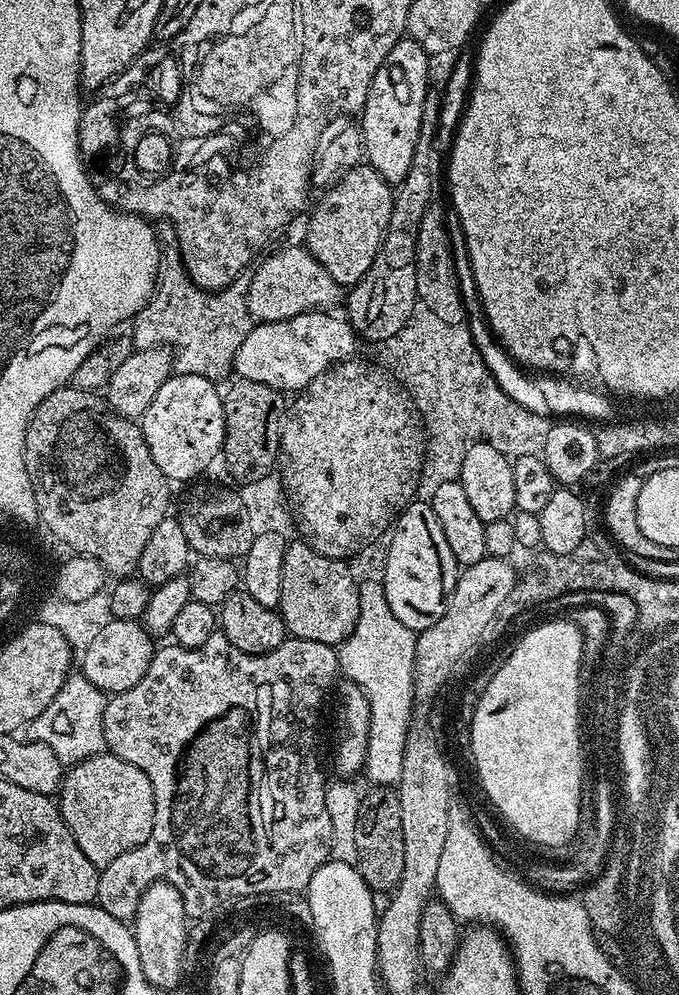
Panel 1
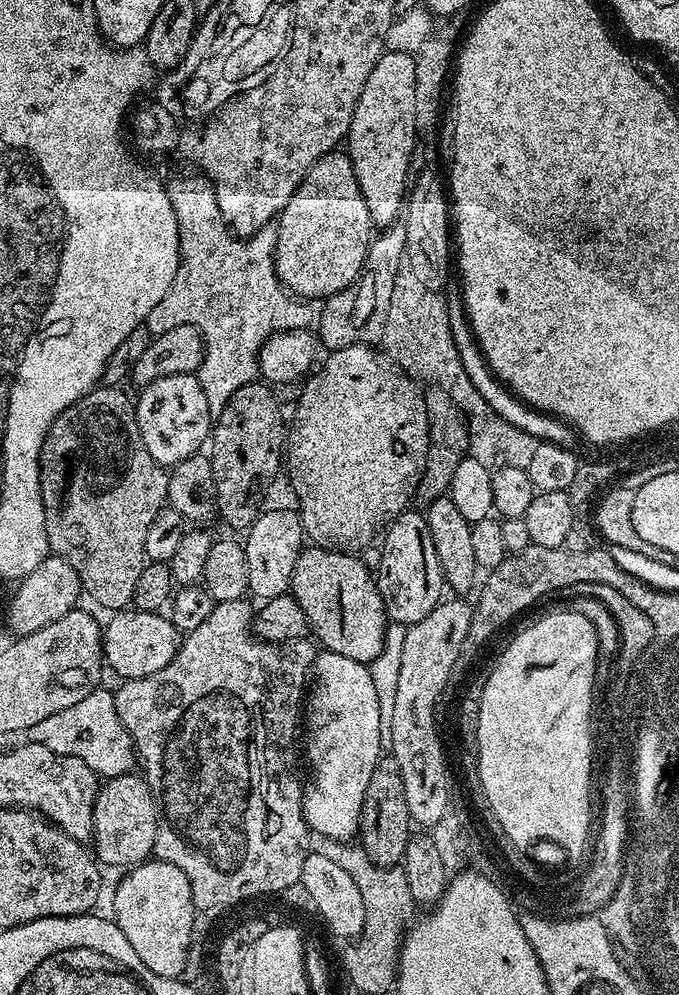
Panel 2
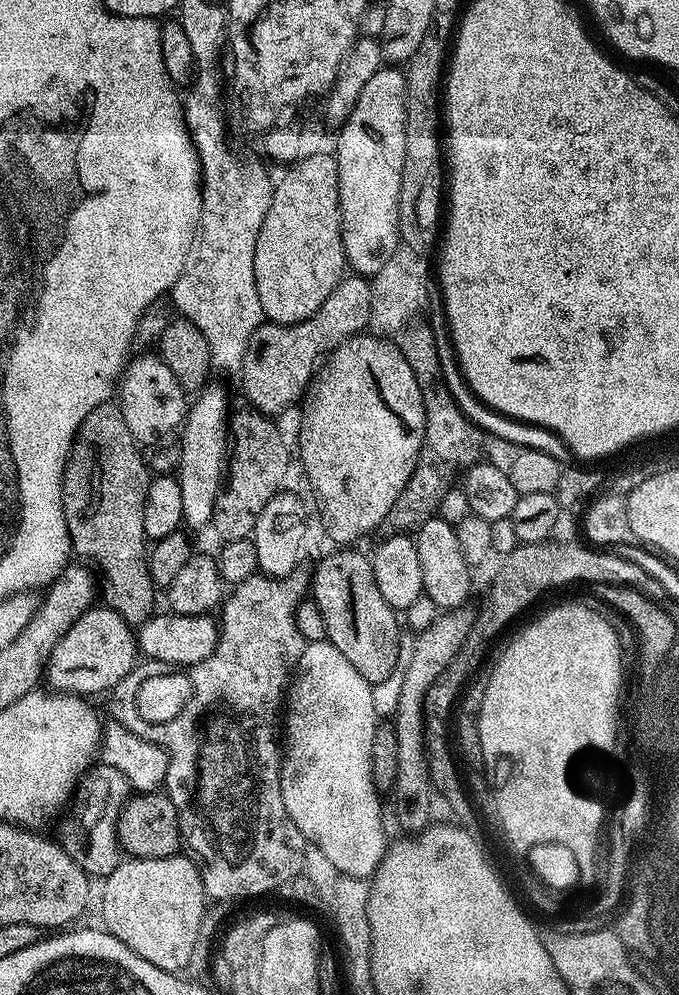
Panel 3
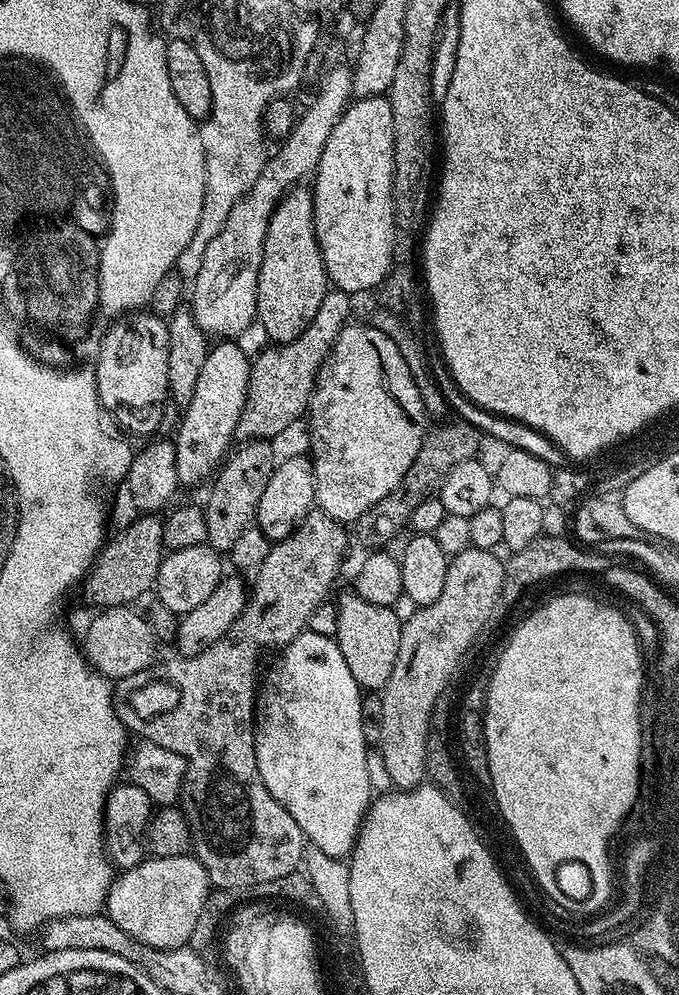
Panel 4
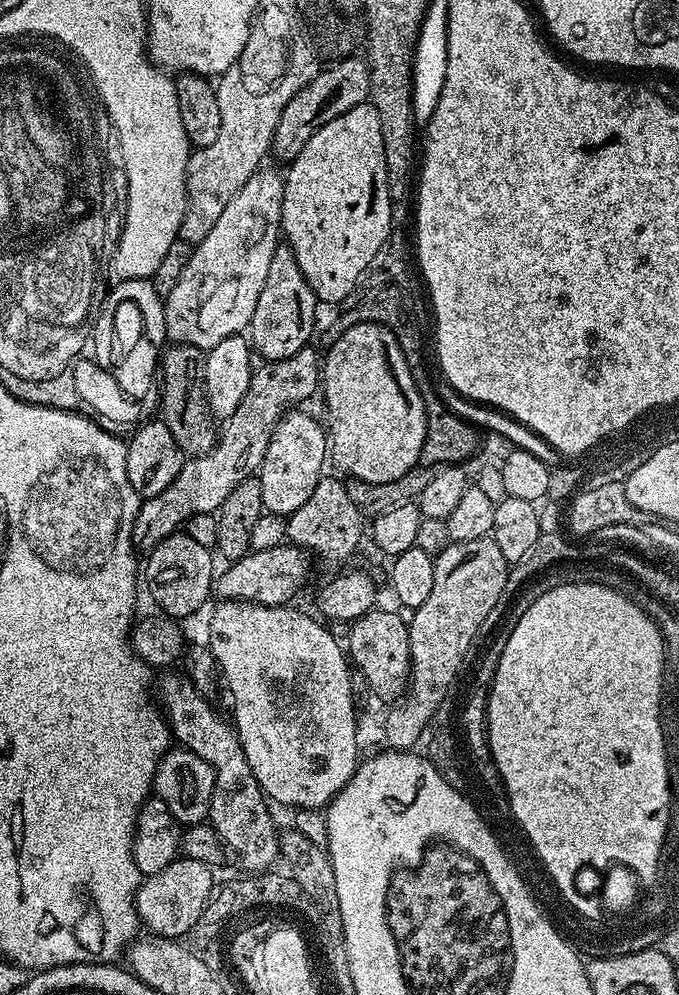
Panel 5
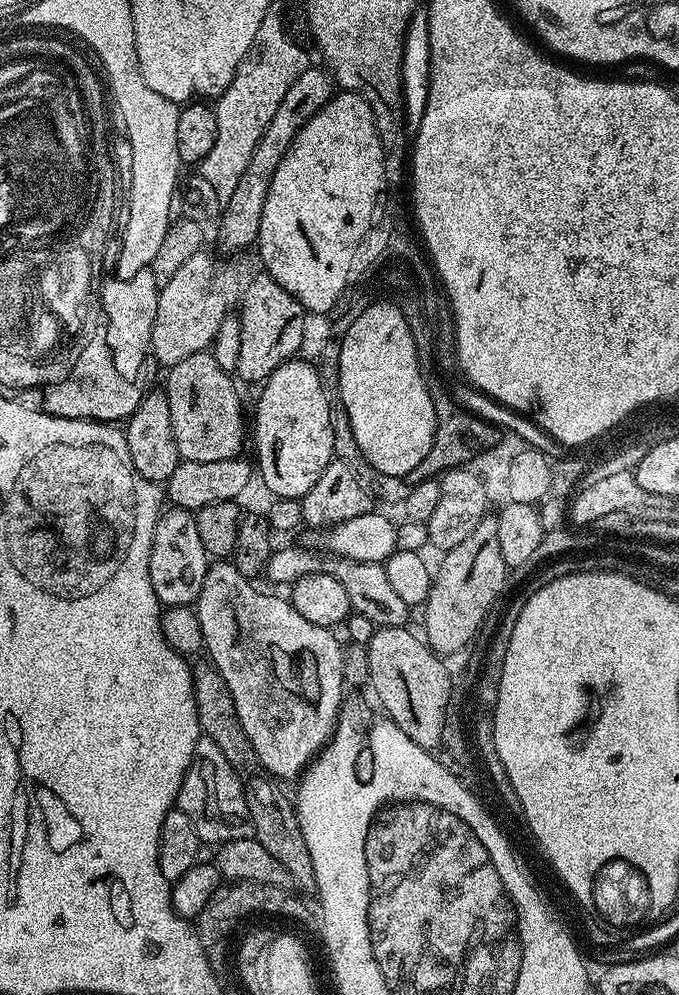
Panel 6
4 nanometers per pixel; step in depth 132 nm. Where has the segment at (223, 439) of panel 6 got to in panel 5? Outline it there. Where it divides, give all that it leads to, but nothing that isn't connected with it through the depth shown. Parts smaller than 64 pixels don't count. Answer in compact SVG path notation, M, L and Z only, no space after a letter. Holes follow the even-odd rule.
M172 344L165 347L162 353L162 384L164 380L164 393L160 396L160 404L164 407L162 419L164 425L174 434L174 442L178 442L181 452L189 457L203 456L212 449L218 435L217 429L212 428L214 417L208 410L208 403L204 401L204 357L205 349L195 348L189 344Z

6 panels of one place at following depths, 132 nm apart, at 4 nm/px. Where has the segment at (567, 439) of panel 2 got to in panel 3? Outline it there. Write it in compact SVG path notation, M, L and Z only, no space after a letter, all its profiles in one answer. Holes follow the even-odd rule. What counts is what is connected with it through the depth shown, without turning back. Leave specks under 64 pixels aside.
M443 295L436 300L436 304L432 304L432 308L433 317L431 327L436 331L436 344L444 347L439 361L442 362L445 383L449 383L452 386L452 391L456 394L457 400L460 400L460 404L464 405L464 409L467 409L468 415L475 417L475 424L485 433L491 434L493 432L491 434L493 437L506 440L512 446L537 448L543 452L554 450L554 455L560 461L561 465L571 465L574 460L573 451L569 445L561 441L555 432L550 432L547 428L540 427L539 424L526 424L523 420L514 420L510 416L504 416L497 408L492 408L486 402L482 402L478 398L478 394L474 394L474 390L468 385L466 378L460 372L460 363L456 357L456 351L452 349L452 331L448 328L448 315L444 309Z

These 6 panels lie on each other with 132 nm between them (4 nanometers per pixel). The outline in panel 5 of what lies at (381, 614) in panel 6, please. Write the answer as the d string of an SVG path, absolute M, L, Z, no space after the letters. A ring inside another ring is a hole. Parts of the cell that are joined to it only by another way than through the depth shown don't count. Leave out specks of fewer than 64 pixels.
M287 542L274 546L274 550L249 551L241 560L231 561L221 576L219 573L214 592L220 600L245 600L251 604L278 608L295 601L292 599L307 582L312 564L314 560L309 553Z

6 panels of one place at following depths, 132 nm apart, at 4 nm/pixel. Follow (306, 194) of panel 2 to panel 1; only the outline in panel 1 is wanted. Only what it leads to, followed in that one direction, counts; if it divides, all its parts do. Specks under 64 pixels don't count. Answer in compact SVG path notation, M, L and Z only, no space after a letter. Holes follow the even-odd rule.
M361 162L325 192L328 193L316 205L311 205L306 247L341 286L351 286L364 277L380 253L380 243L388 231L392 213L394 188L371 164Z

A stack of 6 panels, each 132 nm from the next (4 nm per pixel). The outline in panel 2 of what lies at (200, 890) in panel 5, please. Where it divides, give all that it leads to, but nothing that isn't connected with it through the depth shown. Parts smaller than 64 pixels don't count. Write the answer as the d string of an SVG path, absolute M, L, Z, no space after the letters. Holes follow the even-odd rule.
M147 860L143 864L135 865L129 869L117 886L112 900L113 921L125 934L135 954L154 974L159 977L179 979L184 972L189 946L194 939L192 928L196 909L193 906L193 895L190 893L189 877L182 873L178 866L164 860Z

